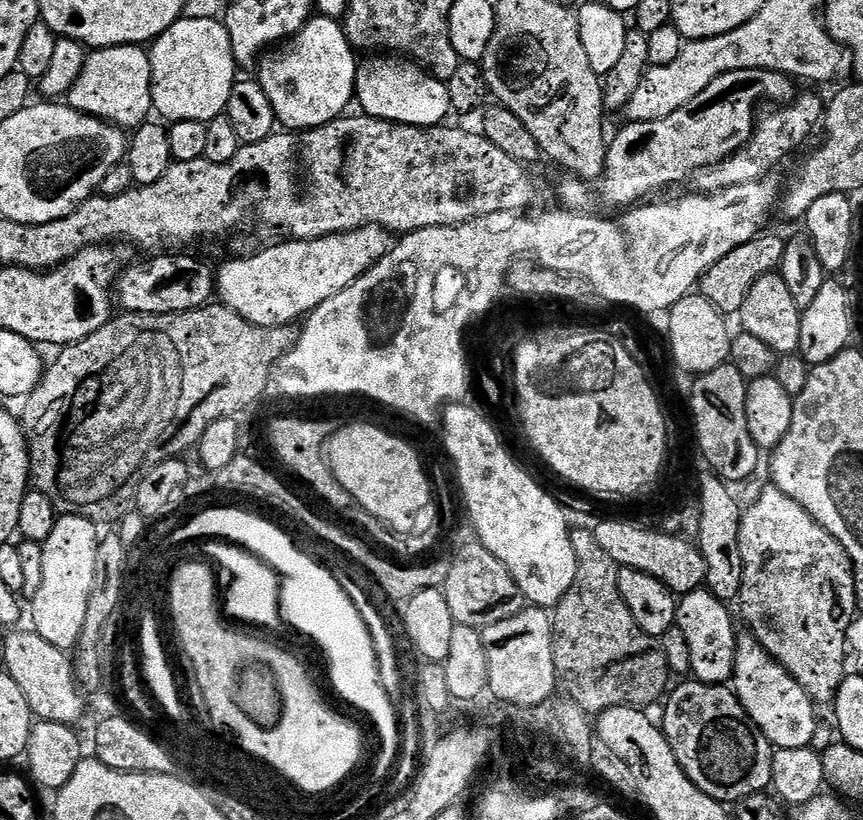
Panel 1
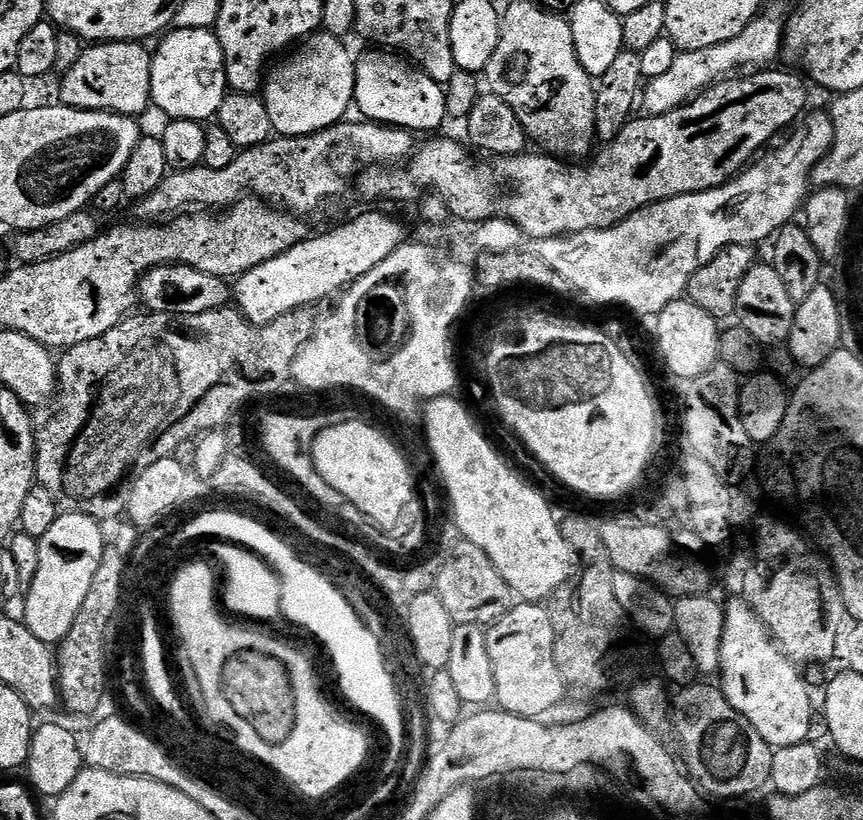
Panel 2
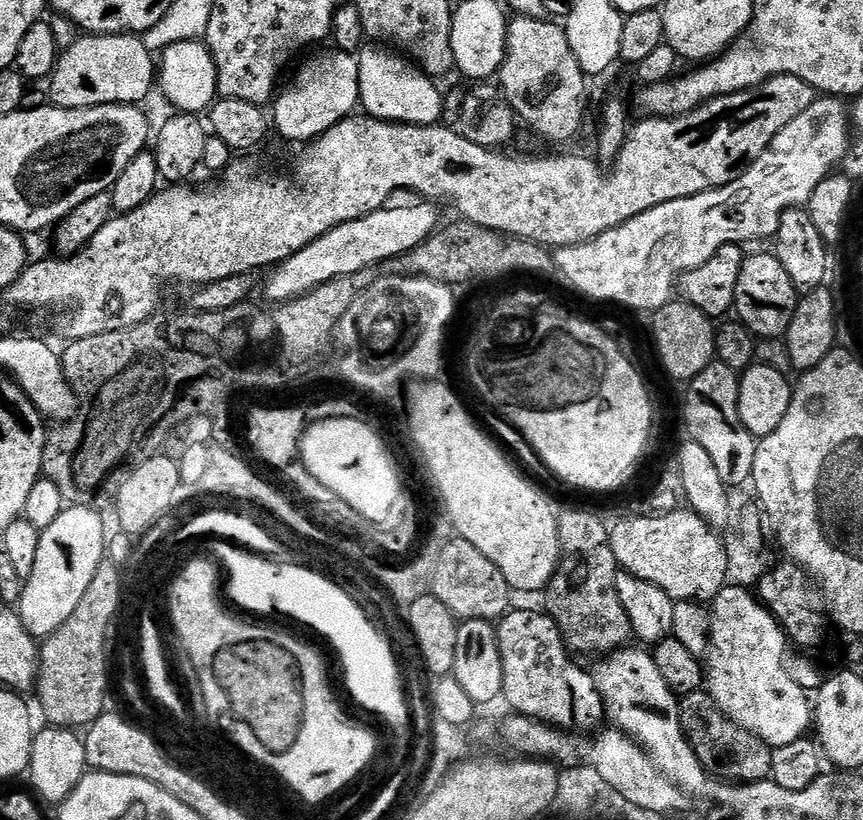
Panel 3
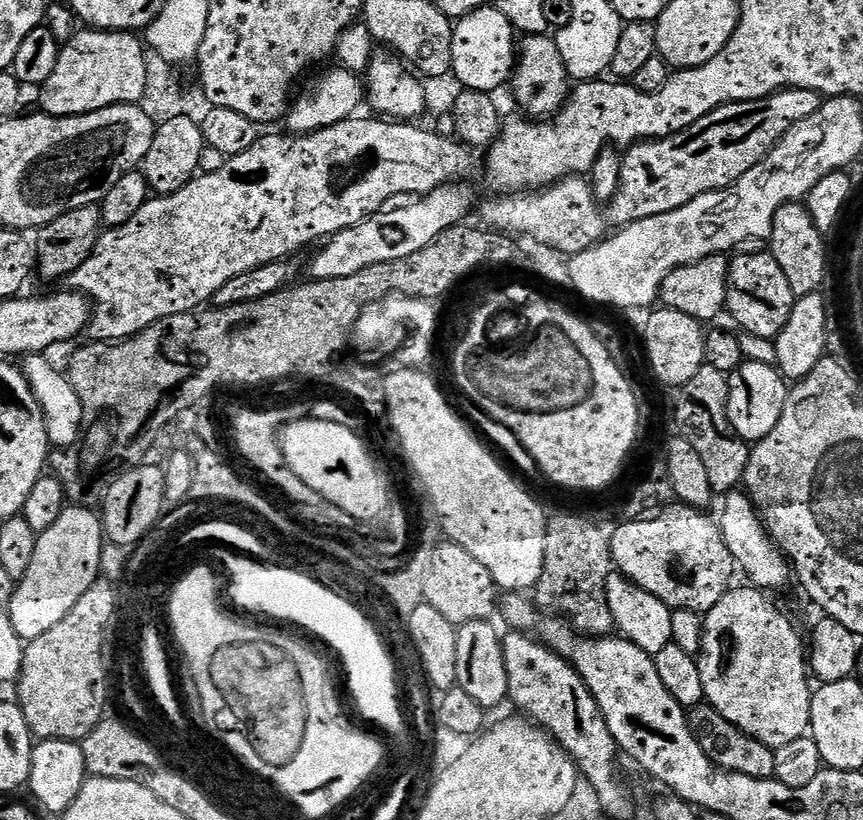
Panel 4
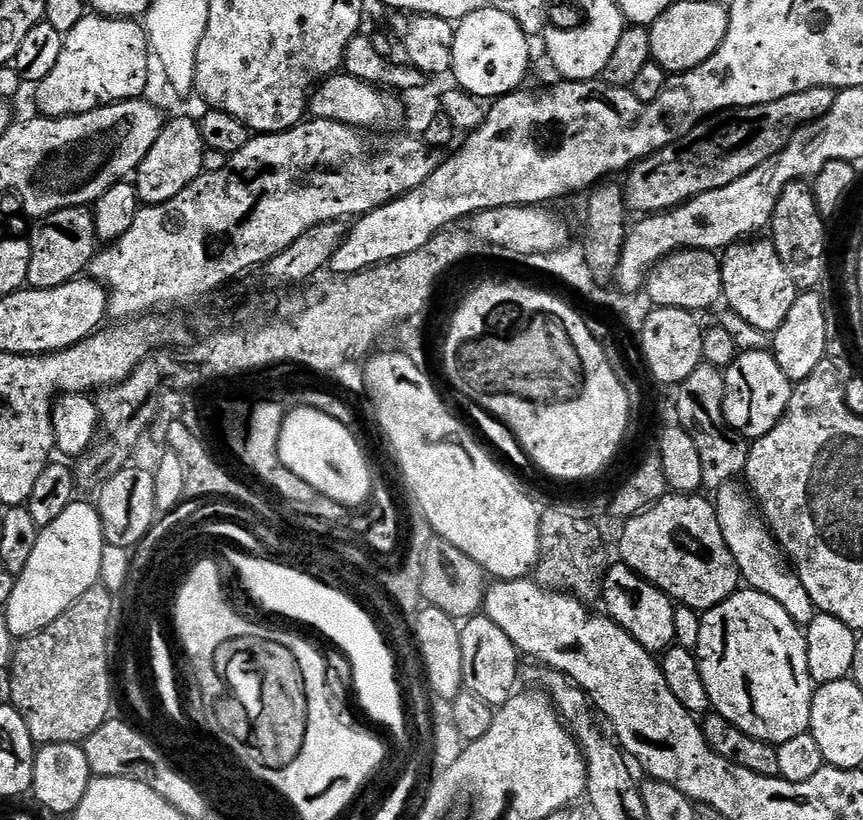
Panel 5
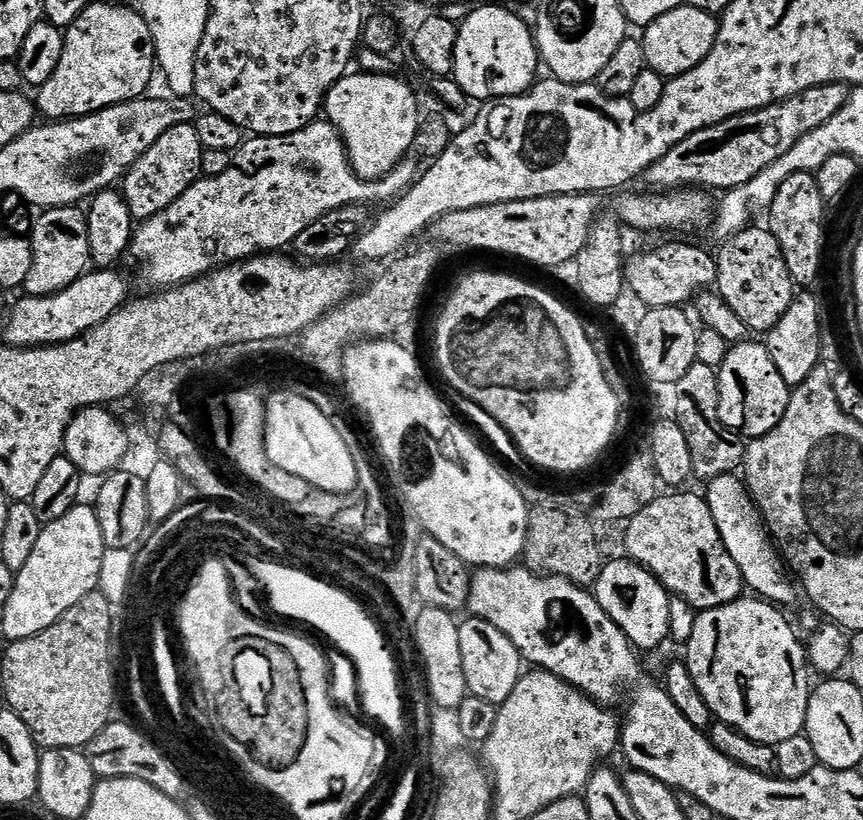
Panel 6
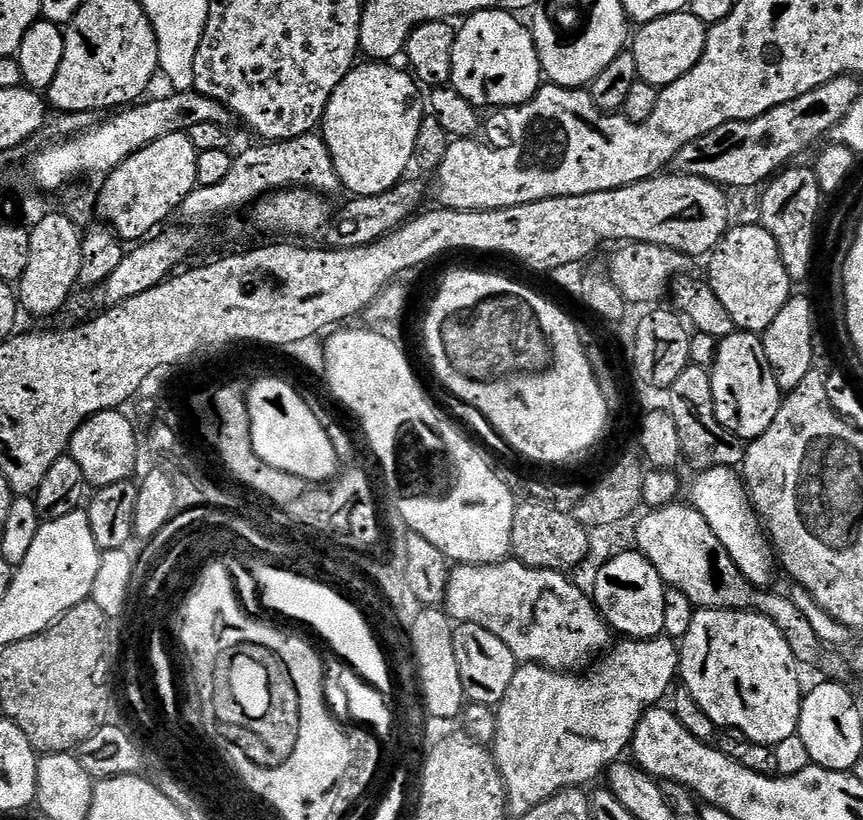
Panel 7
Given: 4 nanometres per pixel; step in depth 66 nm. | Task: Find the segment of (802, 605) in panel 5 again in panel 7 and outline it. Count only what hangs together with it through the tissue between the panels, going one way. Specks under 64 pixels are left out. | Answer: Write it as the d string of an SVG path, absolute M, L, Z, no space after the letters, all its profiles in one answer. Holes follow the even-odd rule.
M706 468L692 484L690 503L710 522L714 534L718 534L718 542L726 546L730 558L738 566L738 570L756 585L767 589L772 580L772 564L774 568L774 549L752 507L748 489L744 487L741 473L736 468Z

